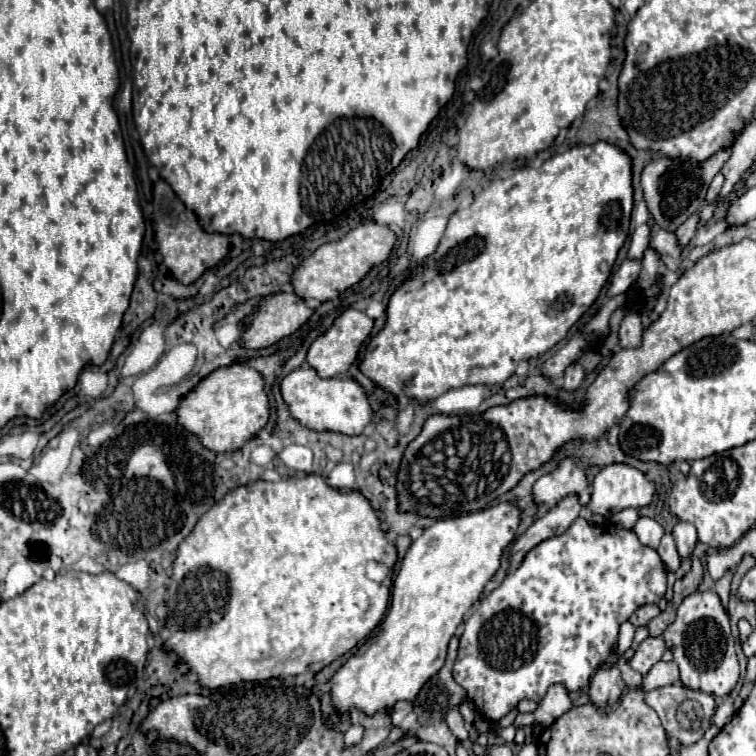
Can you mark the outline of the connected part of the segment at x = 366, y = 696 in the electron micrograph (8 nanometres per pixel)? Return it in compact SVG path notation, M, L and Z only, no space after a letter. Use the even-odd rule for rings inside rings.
M511 502L483 508L475 514L463 514L457 518L437 520L425 528L423 534L409 546L401 570L393 582L391 606L379 628L357 648L357 652L329 678L331 704L339 716L347 716L351 708L373 716L379 710L391 708L399 700L415 700L421 686L441 670L447 654L447 644L463 622L465 612L479 600L485 584L499 570L501 554L515 538L519 524L519 508Z

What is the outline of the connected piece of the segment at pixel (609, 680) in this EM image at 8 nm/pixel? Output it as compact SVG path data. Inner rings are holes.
M605 664L591 678L589 696L593 704L601 708L609 708L619 700L619 696L623 694L623 688L625 688L625 682L621 680L619 668L615 664Z

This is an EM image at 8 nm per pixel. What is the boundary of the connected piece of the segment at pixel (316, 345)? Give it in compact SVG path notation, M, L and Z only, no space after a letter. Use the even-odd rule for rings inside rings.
M347 308L341 312L341 316L335 318L335 322L331 324L331 328L327 332L319 334L313 340L313 344L307 350L305 360L321 378L333 378L337 374L345 374L349 370L349 366L357 360L359 346L367 340L371 330L373 330L373 320L367 314L363 314L355 308Z

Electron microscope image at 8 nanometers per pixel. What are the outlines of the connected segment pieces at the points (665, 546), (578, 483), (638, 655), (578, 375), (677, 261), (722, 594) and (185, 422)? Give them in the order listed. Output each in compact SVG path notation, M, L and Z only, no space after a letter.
M665 534L665 536L661 538L661 544L659 544L657 552L659 552L661 560L669 566L669 570L677 570L677 568L679 568L681 558L679 558L679 554L677 554L675 540L673 540L673 536L671 536L671 534Z
M565 458L557 470L553 470L551 474L541 476L531 490L533 502L541 508L541 506L555 506L561 498L569 496L569 494L577 494L581 506L585 506L589 502L589 484L585 478L585 470L581 468L581 464L573 458Z
M649 636L649 638L645 638L645 640L639 644L639 648L635 650L633 658L629 660L629 666L631 666L633 670L641 672L641 674L647 674L649 668L661 660L663 652L665 652L665 642L663 642L663 638L661 638L661 636L657 636L657 638L651 638L651 636Z
M573 362L567 370L565 370L565 374L563 374L563 388L565 390L575 390L575 388L579 388L579 384L581 384L581 380L583 380L583 374L585 374L585 370L583 370L583 366L579 364L579 362Z
M651 216L647 220L647 224L651 228L651 242L649 242L649 246L659 254L659 258L667 266L667 270L681 274L679 268L681 268L681 250L683 248L677 244L675 234L659 228Z
M727 570L727 574L715 582L715 592L719 594L719 598L721 598L723 604L729 602L729 586L731 586L731 578L733 578L733 570Z
M245 364L221 366L209 372L191 392L183 396L175 410L177 422L195 434L213 452L231 452L251 440L269 420L269 400L263 392L263 378Z

